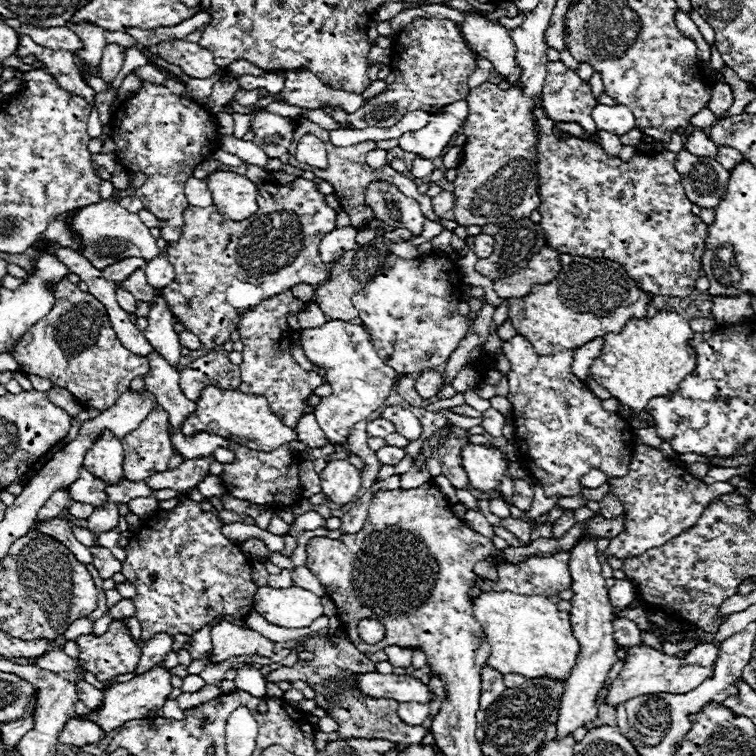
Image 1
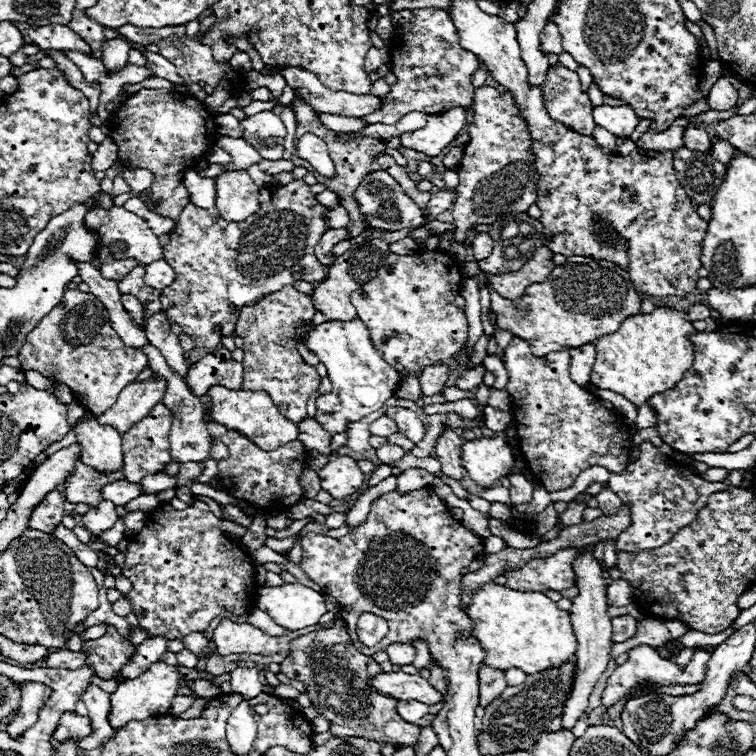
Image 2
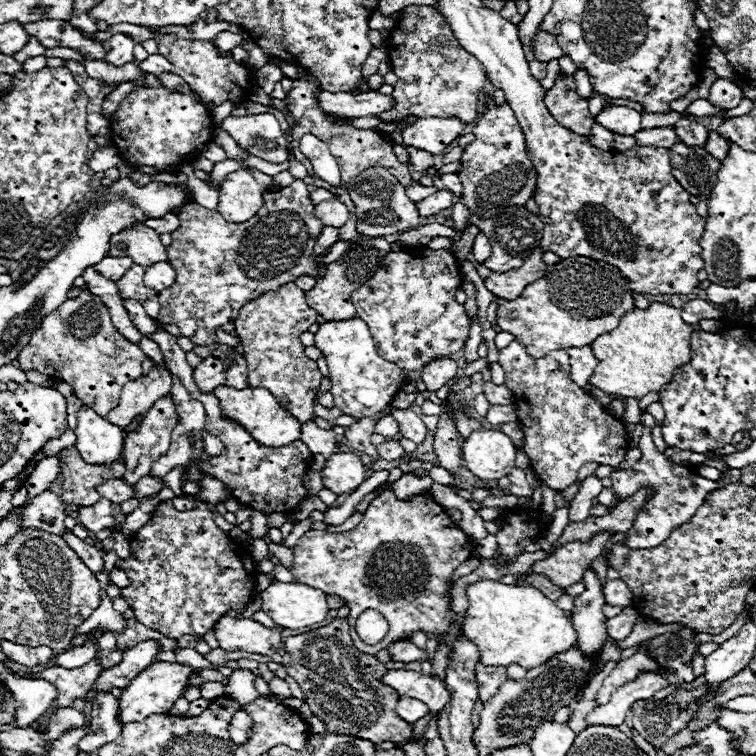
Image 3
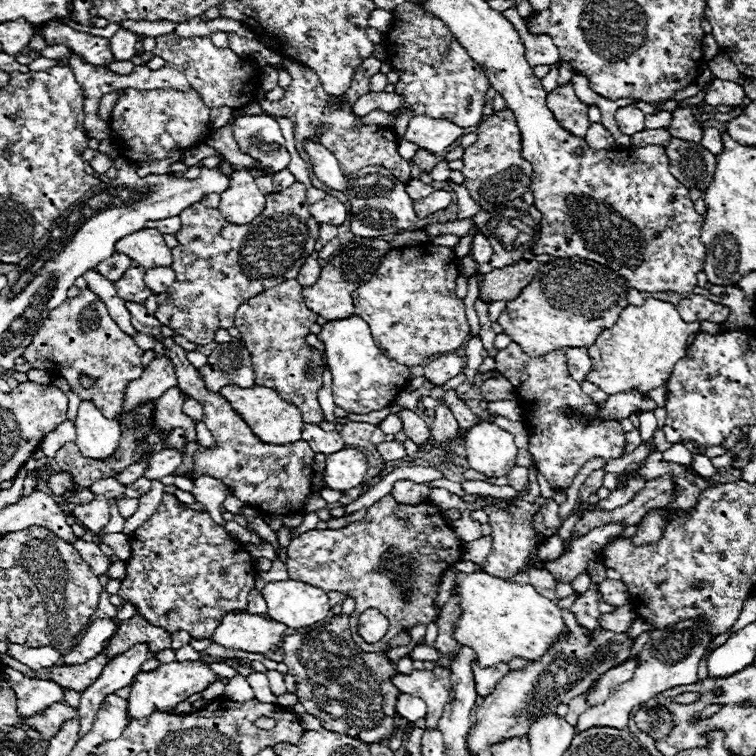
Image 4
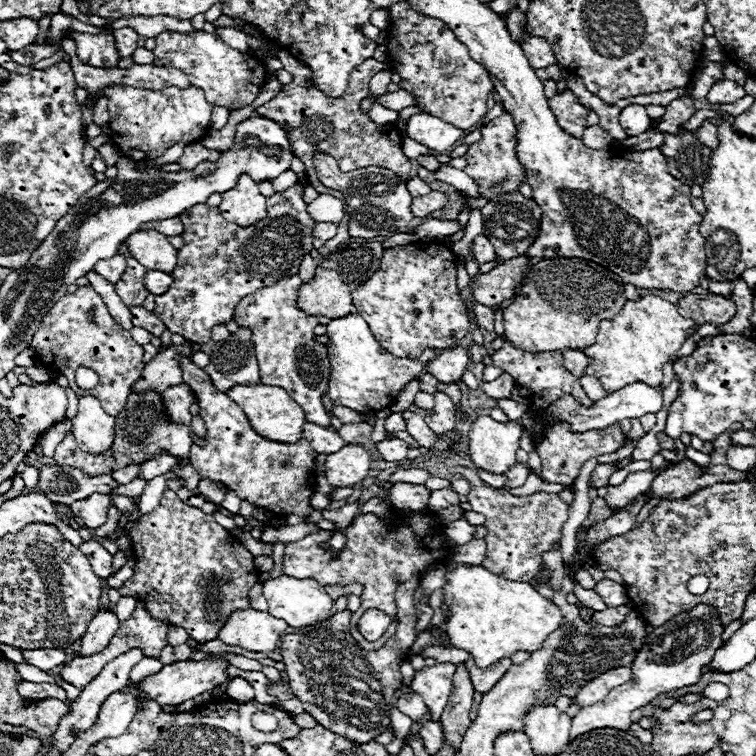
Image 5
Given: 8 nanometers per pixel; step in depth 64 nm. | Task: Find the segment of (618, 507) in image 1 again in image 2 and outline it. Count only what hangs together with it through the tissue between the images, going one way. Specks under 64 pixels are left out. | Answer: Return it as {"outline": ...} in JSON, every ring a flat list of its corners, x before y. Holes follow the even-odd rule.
{"outline":[[604,488,595,498,598,501,599,508,607,516,616,514,623,504,610,488]]}

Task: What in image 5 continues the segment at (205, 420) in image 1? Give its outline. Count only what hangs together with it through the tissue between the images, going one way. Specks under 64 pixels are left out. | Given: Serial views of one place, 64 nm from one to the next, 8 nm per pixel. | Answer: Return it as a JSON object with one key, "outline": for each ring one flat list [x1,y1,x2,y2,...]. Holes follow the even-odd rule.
{"outline":[[264,384,234,386,234,388,226,390,226,394,240,406,242,412,246,412,246,418,250,420,250,426,262,438,272,440,272,442,284,442,284,444,294,444,302,438,302,426,306,422,304,412,282,388,264,386]]}

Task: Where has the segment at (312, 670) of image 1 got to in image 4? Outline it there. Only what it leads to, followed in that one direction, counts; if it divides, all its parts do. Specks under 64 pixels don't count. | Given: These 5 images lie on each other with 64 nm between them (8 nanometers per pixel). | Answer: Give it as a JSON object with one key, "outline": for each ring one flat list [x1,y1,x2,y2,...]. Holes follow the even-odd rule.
{"outline":[[338,614,306,634,286,636,282,640,282,650,282,662,288,666,288,674,292,674,298,684,296,696,304,704,306,712,322,722,322,728,338,734,350,734,352,738,362,738,362,742,370,744,396,734,394,706,400,692,390,682,396,668,382,652,362,654,362,650,354,646,348,616]]}

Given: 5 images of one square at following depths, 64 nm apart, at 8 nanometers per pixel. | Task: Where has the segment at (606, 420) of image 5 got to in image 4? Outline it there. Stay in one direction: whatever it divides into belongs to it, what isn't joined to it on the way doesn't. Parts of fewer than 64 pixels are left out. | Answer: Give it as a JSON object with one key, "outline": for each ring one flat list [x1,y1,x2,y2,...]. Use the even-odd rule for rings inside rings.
{"outline":[[640,392,614,394,598,406,598,416,602,420,622,420,622,418,628,418,634,410,642,414,642,412,650,412,652,408,656,408,656,402,644,400,644,398,646,394,640,394]]}

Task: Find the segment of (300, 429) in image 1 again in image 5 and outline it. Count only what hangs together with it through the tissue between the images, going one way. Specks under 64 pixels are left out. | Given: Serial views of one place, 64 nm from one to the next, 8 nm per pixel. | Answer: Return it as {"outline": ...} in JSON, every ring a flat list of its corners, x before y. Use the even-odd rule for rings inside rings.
{"outline":[[306,422,304,426,304,438,310,442,316,454,334,454,334,450,340,450,342,446,346,446,346,442,340,438,336,430,332,432,328,428,322,428,310,422]]}

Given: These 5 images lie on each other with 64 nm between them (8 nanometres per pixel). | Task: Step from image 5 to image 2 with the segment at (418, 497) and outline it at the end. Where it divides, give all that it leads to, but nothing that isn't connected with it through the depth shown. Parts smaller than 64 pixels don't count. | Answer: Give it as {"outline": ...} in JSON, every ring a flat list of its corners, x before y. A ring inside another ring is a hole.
{"outline":[[410,468,398,476,398,492,406,494,410,490,420,490,422,486,430,486,434,480,434,474,426,472,424,468]]}

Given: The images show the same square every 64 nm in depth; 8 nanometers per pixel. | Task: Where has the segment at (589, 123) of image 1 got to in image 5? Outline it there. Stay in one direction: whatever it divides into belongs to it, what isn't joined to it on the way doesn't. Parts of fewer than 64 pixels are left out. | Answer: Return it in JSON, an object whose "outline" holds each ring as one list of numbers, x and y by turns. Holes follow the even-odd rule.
{"outline":[[572,90,556,92,552,98,548,98,548,102,550,102,550,110,554,112,562,130,566,130,568,134,574,134,576,138,582,138,584,130,588,128,586,116,590,110,578,102,578,98,572,94]]}

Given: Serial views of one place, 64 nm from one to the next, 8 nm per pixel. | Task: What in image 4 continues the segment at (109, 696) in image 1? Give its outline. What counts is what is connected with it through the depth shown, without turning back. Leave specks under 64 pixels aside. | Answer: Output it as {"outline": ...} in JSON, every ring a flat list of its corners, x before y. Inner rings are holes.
{"outline":[[170,662,170,664,160,664,152,672,140,672,136,680,130,686,130,696,128,696,128,714,130,718,146,718,154,710,160,712,170,712,178,702,186,700,194,692,202,692,210,682,220,680,206,664,202,662]]}

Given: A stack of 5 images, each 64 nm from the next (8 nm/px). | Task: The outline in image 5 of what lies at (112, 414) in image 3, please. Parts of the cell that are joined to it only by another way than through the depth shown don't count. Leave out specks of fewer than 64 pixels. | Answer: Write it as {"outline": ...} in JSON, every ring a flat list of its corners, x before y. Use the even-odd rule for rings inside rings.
{"outline":[[170,346,166,352,158,352,142,372,142,378,134,382,132,392,156,392,162,394,168,386,178,386,182,382,182,370,180,370,180,356,190,356,188,346]]}

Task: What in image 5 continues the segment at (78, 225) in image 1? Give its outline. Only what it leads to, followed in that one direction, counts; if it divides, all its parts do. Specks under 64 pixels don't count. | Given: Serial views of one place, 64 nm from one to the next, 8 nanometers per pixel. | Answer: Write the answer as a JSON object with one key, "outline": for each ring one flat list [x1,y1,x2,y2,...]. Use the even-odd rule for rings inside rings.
{"outline":[[140,230,124,240,128,252,148,270,172,272,176,266,176,248,164,234,154,230]]}

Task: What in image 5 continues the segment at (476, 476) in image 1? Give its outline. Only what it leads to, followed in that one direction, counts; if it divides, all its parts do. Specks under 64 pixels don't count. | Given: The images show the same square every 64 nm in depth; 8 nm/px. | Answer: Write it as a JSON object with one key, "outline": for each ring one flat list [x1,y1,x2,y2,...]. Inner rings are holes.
{"outline":[[478,416,468,434,468,454,476,468,490,474,504,474,516,464,516,450,522,428,520,422,500,424,490,416]]}

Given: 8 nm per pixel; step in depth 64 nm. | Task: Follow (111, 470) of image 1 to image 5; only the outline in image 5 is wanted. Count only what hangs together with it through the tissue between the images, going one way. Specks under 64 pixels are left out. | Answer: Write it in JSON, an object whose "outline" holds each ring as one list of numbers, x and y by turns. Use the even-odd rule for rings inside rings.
{"outline":[[94,396,78,400,78,414,72,418,72,426,78,448,88,454,104,454,114,444,116,420,102,410]]}

